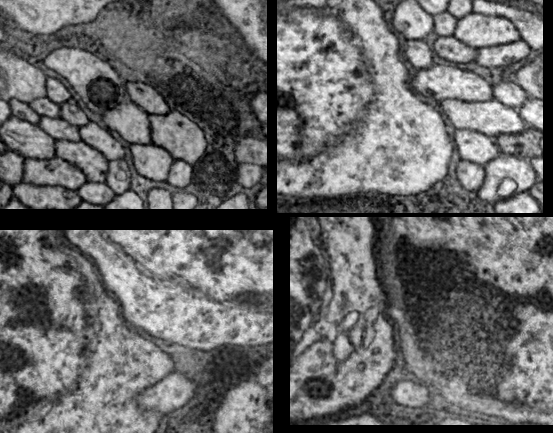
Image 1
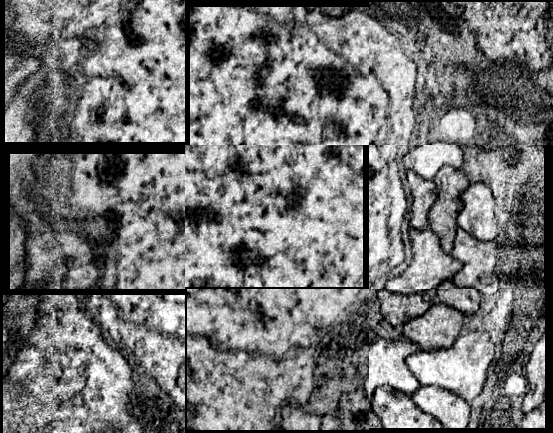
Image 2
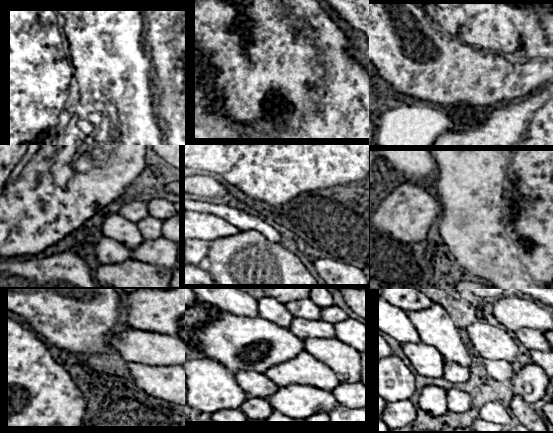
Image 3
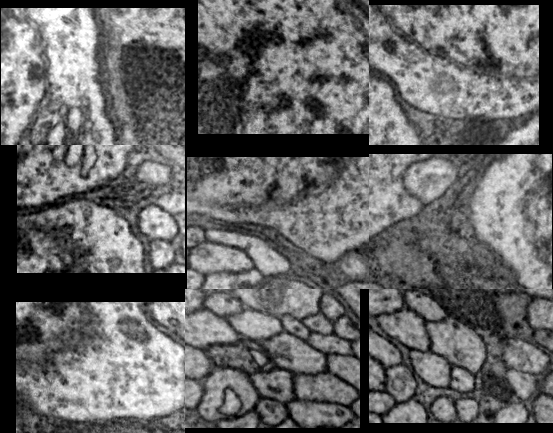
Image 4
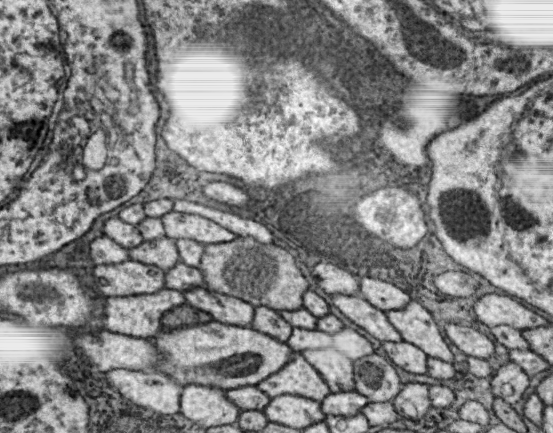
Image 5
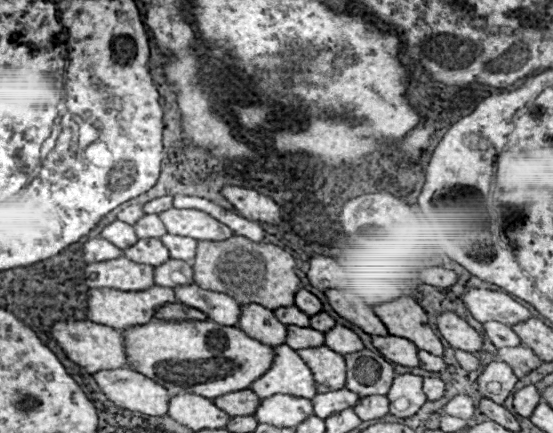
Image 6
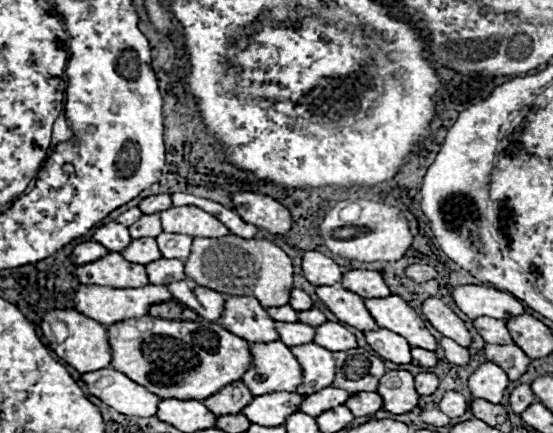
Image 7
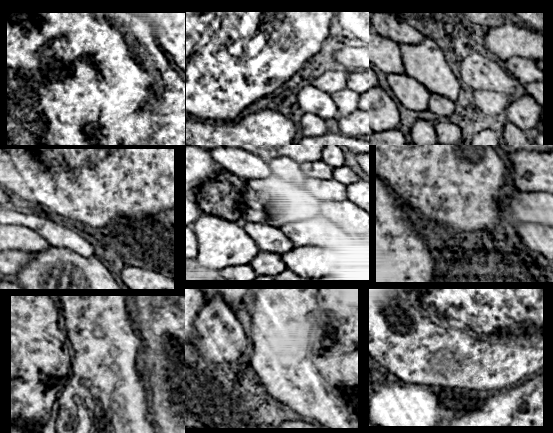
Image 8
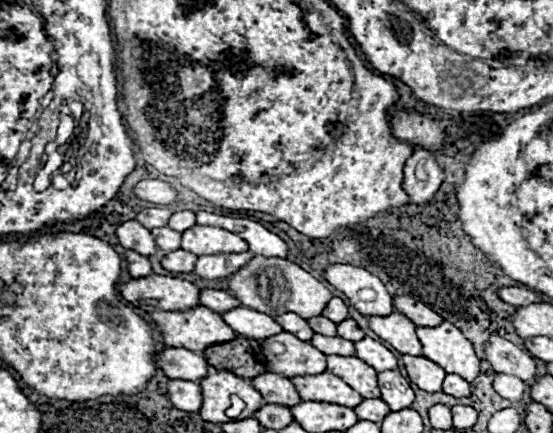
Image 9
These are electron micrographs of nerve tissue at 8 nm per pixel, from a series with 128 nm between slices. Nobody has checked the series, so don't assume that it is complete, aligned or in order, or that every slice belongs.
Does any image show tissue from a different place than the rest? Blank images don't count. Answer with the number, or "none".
2

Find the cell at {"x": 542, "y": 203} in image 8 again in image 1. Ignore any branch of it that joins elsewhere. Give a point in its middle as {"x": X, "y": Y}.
{"x": 472, "y": 146}

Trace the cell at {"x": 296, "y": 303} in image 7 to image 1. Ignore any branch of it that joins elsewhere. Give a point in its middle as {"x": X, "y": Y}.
{"x": 56, "y": 89}

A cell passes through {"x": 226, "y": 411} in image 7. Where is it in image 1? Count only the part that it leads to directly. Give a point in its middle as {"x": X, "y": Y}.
{"x": 10, "y": 167}

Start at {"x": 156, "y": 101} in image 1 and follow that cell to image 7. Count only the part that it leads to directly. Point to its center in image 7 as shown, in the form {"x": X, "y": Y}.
{"x": 365, "y": 284}

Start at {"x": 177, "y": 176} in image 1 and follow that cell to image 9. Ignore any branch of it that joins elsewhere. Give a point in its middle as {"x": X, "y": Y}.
{"x": 457, "y": 386}

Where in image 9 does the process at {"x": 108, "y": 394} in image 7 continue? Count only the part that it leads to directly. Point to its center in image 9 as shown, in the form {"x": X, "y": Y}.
{"x": 187, "y": 395}

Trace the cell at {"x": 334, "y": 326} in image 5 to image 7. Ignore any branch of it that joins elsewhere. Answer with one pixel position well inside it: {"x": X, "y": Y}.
{"x": 314, "y": 316}

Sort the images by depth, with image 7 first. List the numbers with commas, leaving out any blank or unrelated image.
7, 6, 5, 3, 8, 9, 4, 1

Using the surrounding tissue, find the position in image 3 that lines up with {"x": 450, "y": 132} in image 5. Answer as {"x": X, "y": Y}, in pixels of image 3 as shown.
{"x": 450, "y": 136}

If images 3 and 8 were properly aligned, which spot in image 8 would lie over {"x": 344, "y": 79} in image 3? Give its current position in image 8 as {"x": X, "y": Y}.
{"x": 156, "y": 99}

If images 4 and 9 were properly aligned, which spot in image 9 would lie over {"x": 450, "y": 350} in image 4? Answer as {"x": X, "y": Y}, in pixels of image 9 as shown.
{"x": 451, "y": 361}

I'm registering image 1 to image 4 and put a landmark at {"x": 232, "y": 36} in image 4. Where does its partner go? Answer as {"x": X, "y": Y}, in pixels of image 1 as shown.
{"x": 508, "y": 255}

